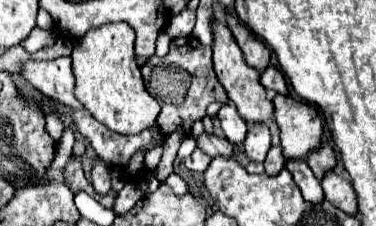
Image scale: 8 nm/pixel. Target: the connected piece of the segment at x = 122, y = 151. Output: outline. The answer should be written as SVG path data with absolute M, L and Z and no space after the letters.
M87 109L73 111L73 121L75 121L77 131L91 143L91 147L97 151L97 155L109 167L117 167L117 169L125 169L127 161L139 149L147 147L151 143L151 139L157 139L159 143L163 143L163 137L157 127L145 129L137 135L119 135L119 133L113 133L107 127L103 127L99 121L95 121L91 117L91 113L87 113Z

